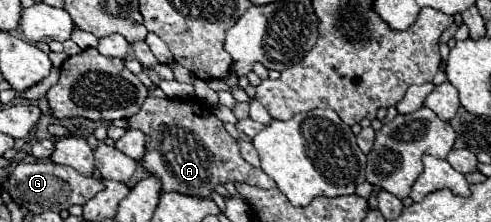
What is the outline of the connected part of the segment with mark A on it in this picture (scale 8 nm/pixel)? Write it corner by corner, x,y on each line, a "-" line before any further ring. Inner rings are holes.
149,95
141,111
133,117
119,119
113,125
139,129
147,135
143,165
149,173
161,179
163,191
179,191
195,197
209,197
217,183
245,181
255,187
275,187
261,169
249,165
239,155
237,141
223,129
223,123
213,115
213,109
201,99
159,99

